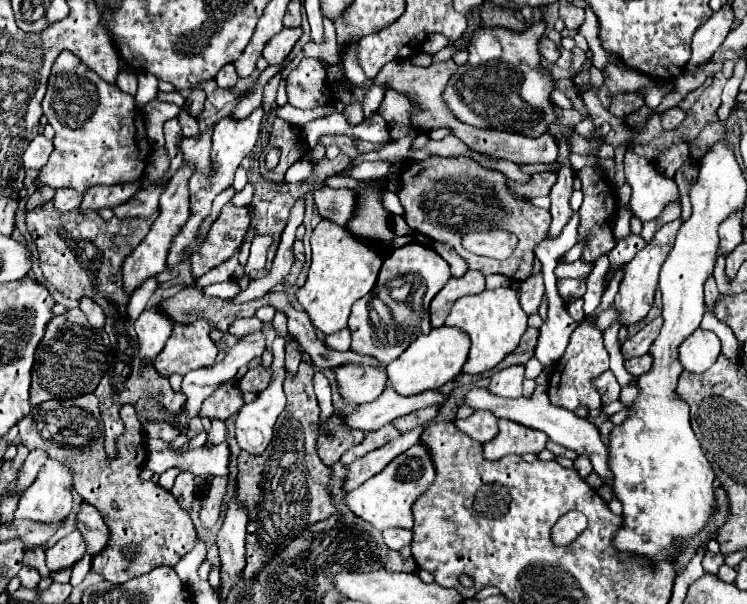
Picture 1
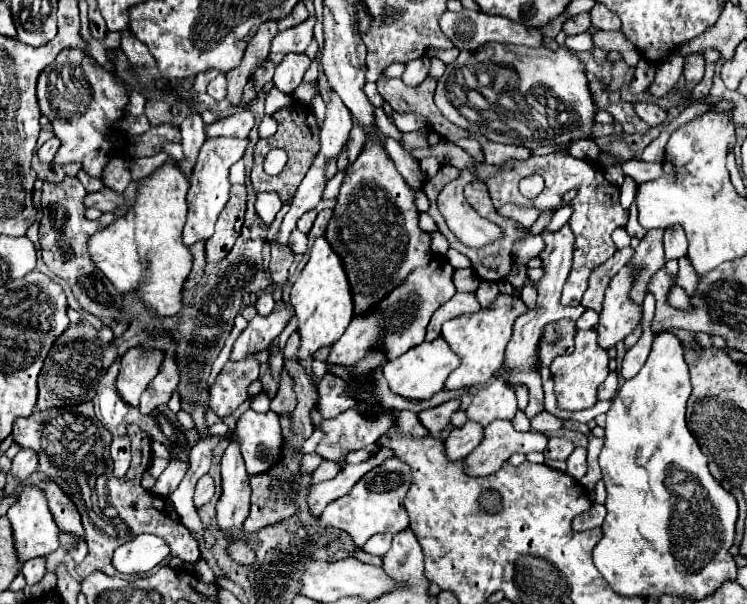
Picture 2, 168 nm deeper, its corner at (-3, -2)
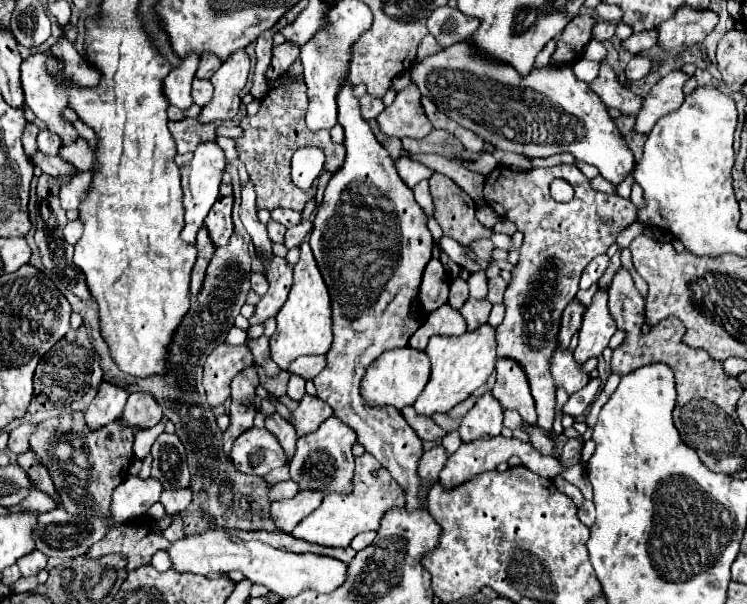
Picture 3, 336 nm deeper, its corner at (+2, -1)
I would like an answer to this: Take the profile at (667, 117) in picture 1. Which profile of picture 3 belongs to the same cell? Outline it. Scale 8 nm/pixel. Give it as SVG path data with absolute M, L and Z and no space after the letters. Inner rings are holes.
M602 63L598 77L590 83L590 89L604 101L608 109L618 109L624 115L636 115L642 107L642 97L622 87L610 65Z

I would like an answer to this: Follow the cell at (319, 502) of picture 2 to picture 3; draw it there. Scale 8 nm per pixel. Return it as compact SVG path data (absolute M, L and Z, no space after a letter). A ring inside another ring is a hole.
M300 491L296 497L292 499L284 499L284 501L274 501L270 505L270 519L274 523L274 527L282 533L292 533L292 529L306 517L310 515L320 501L324 499L324 491L316 491L316 493L308 493L308 491Z

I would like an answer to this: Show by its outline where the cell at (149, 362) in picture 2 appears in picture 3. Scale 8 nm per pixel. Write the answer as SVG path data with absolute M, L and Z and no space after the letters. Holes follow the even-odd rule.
M102 383L90 407L84 411L84 419L88 429L102 429L104 425L116 421L122 415L128 393L112 383Z

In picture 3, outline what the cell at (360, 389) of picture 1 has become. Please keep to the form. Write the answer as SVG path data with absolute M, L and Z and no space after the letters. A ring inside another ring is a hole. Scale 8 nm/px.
M304 395L304 399L298 405L298 409L292 413L292 417L288 421L294 425L296 435L302 437L302 435L312 433L330 415L332 415L332 409L324 401L320 401L318 397Z

